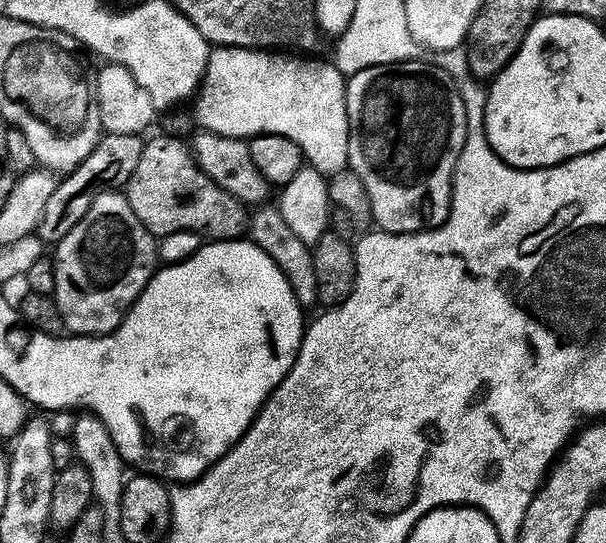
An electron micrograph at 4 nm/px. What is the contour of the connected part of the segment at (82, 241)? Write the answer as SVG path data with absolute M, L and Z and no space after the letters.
M121 192L99 195L79 224L56 243L55 250L52 297L57 299L62 327L73 336L111 333L159 266L154 235L139 224L139 216L131 212L131 204Z

